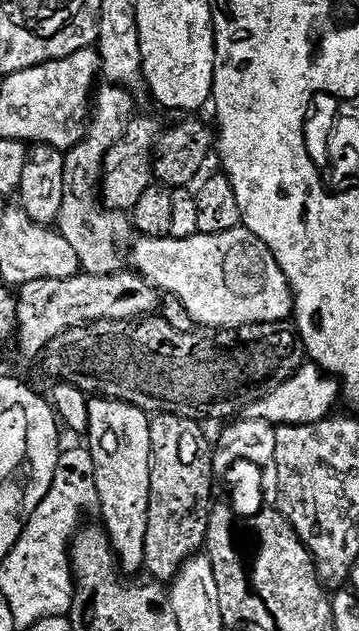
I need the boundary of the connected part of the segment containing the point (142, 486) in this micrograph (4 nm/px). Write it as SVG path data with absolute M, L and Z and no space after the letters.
M91 398L87 401L86 436L85 447L92 454L95 471L97 498L99 499L97 512L98 515L103 515L104 526L102 527L105 529L105 535L111 542L111 548L116 554L120 569L127 574L140 571L146 562L145 536L151 470L150 423L145 422L144 413L132 404L126 404L120 400Z

